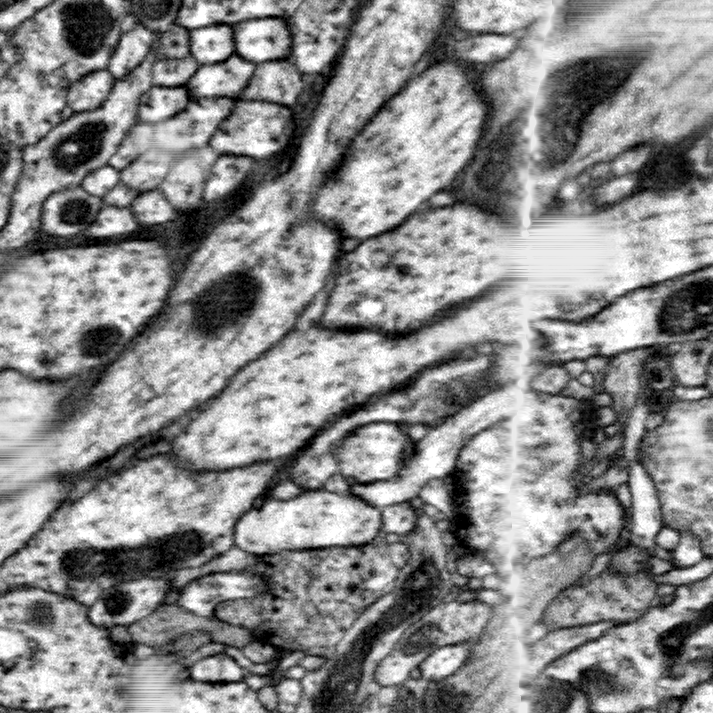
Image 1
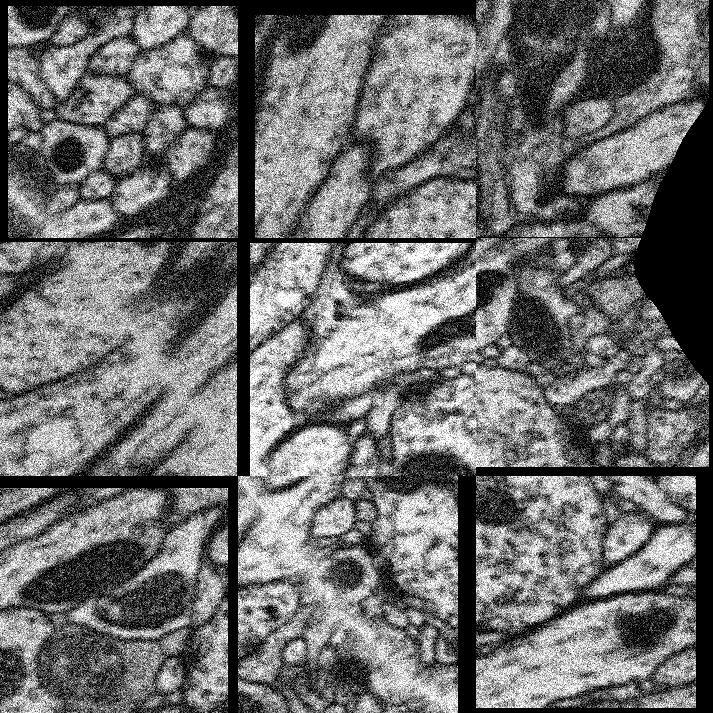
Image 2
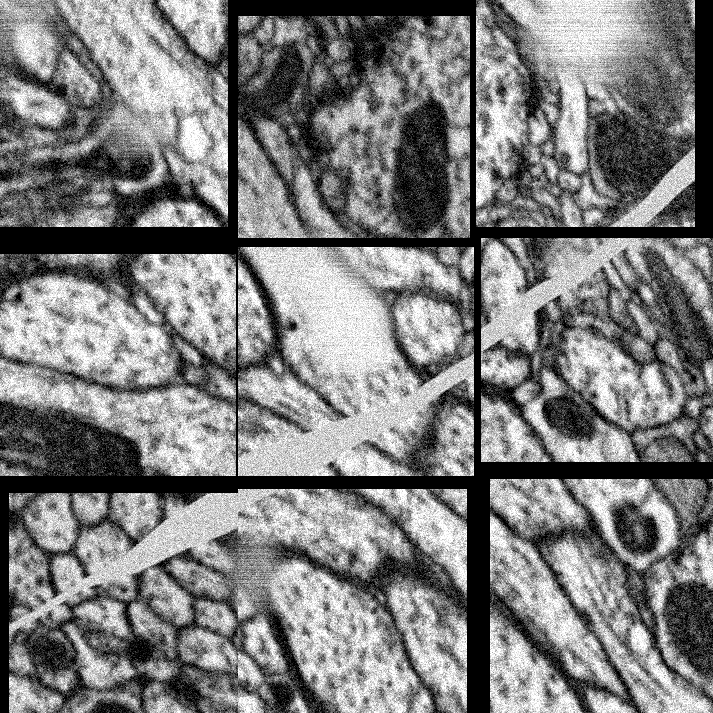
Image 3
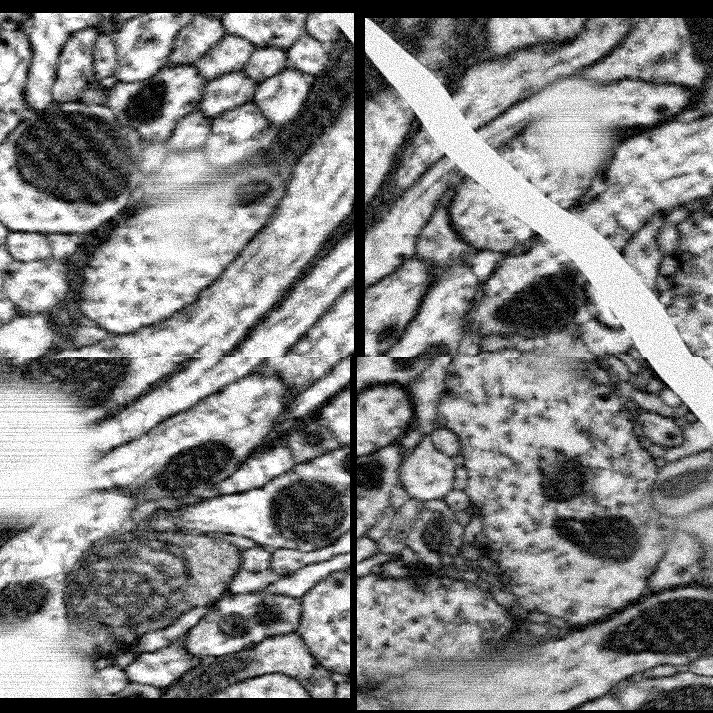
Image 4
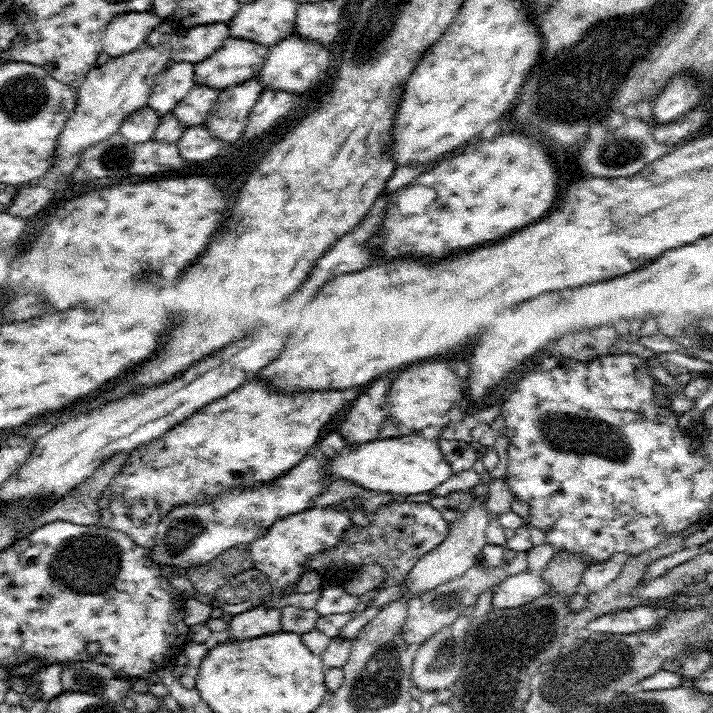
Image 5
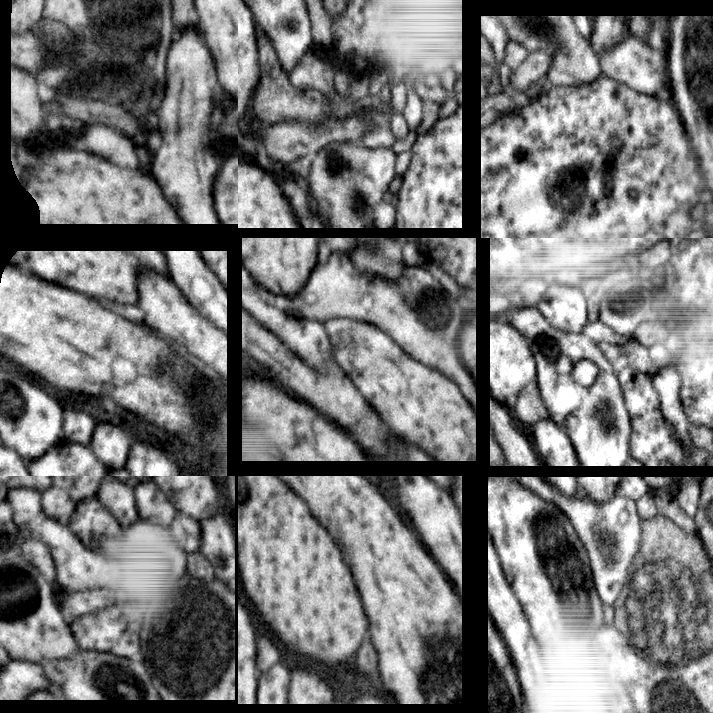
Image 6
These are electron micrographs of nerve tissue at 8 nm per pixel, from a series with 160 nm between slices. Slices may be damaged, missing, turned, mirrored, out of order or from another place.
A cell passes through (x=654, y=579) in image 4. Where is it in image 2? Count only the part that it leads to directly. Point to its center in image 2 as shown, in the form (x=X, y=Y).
(x=629, y=534)

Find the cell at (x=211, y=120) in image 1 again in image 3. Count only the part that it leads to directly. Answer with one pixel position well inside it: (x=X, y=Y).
(x=163, y=594)

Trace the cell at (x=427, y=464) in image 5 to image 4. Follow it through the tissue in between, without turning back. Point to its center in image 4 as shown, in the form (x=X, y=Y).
(x=428, y=475)

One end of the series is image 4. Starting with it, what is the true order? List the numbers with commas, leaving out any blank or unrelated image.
4, 6, 2, 3, 5, 1

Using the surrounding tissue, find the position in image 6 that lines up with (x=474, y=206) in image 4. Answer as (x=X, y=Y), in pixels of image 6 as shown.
(x=265, y=255)

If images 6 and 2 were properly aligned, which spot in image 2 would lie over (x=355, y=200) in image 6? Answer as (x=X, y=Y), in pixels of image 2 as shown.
(x=462, y=325)

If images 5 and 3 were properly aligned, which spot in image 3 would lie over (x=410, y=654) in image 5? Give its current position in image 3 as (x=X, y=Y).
(x=698, y=261)

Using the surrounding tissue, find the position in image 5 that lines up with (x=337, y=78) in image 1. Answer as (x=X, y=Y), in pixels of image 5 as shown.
(x=371, y=22)

